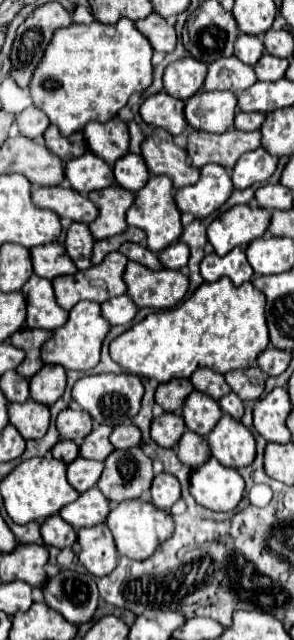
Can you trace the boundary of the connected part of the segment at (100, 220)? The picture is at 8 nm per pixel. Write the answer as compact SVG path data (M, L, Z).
M112 184L102 190L94 190L88 194L88 198L96 204L98 216L94 222L88 224L94 240L104 240L110 236L116 236L128 228L126 224L126 210L134 202L134 194L120 188L118 184Z

